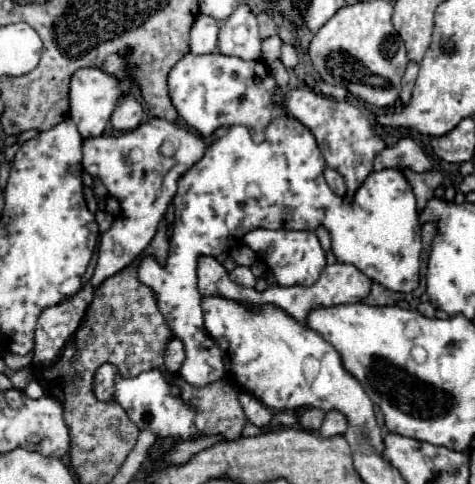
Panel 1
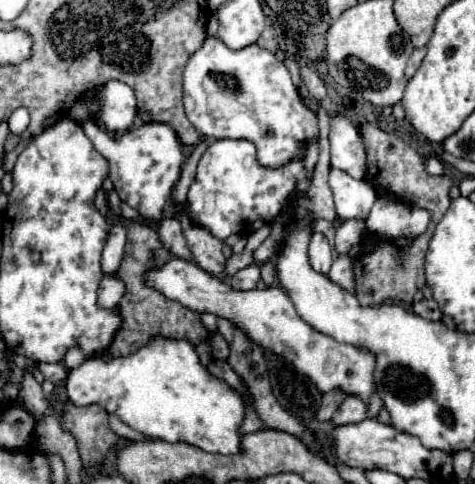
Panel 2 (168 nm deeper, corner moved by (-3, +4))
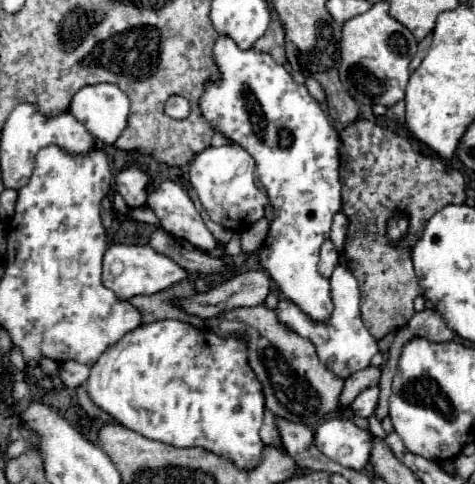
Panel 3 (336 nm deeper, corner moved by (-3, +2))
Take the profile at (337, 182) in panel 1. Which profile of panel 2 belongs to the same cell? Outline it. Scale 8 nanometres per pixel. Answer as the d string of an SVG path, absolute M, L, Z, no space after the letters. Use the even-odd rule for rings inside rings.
M332 169L328 183L334 193L334 205L340 223L350 219L368 219L368 213L378 195L366 181L354 179L340 169Z

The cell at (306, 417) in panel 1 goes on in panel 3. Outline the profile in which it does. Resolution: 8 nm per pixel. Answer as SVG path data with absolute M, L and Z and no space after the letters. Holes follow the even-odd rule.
M376 367L362 369L362 371L354 373L352 377L348 377L348 379L344 381L344 389L342 389L340 397L338 397L340 409L344 409L346 405L350 405L350 403L354 401L354 397L356 397L358 393L362 393L364 389L378 385L378 381L380 381L380 369L376 369Z

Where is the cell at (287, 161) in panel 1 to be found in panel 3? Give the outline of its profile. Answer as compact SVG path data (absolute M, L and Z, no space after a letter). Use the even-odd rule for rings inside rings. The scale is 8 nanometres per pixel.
M228 143L222 147L208 147L194 157L190 165L190 183L198 193L198 199L204 211L214 223L234 231L242 231L264 217L268 195L260 191L258 185L254 183L255 168L256 163L252 155L234 143ZM222 173L228 173L228 175L222 175ZM214 187L222 187L222 189L214 189Z

